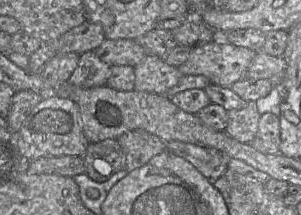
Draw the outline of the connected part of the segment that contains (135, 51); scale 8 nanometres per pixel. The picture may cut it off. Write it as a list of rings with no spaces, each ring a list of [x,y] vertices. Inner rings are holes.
[[[105,39],[95,53],[109,66],[134,67],[147,56],[145,50],[133,39]]]

